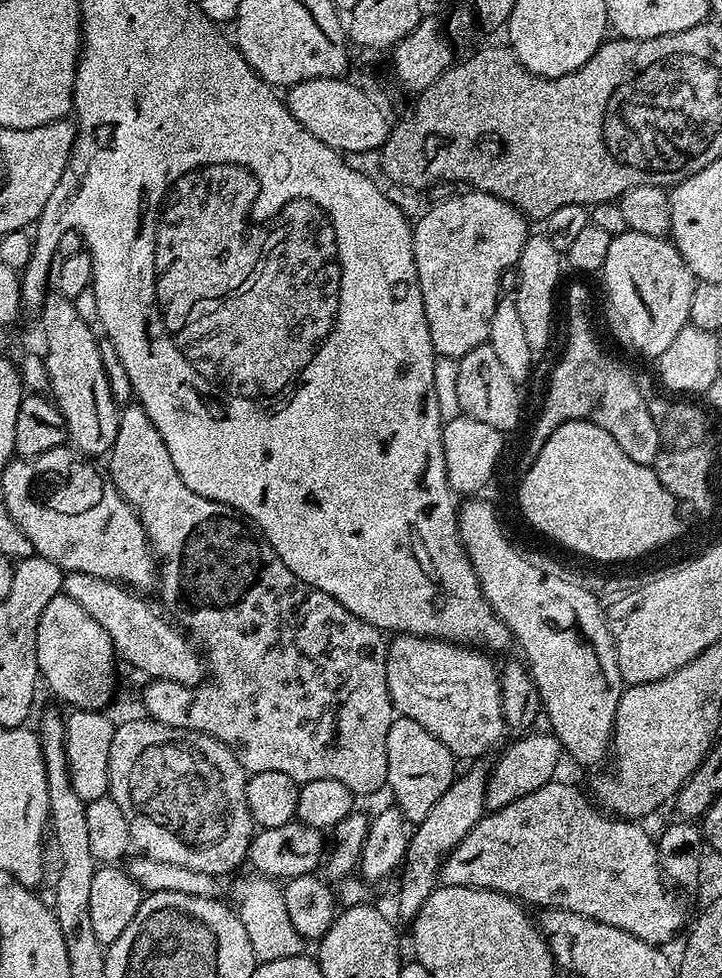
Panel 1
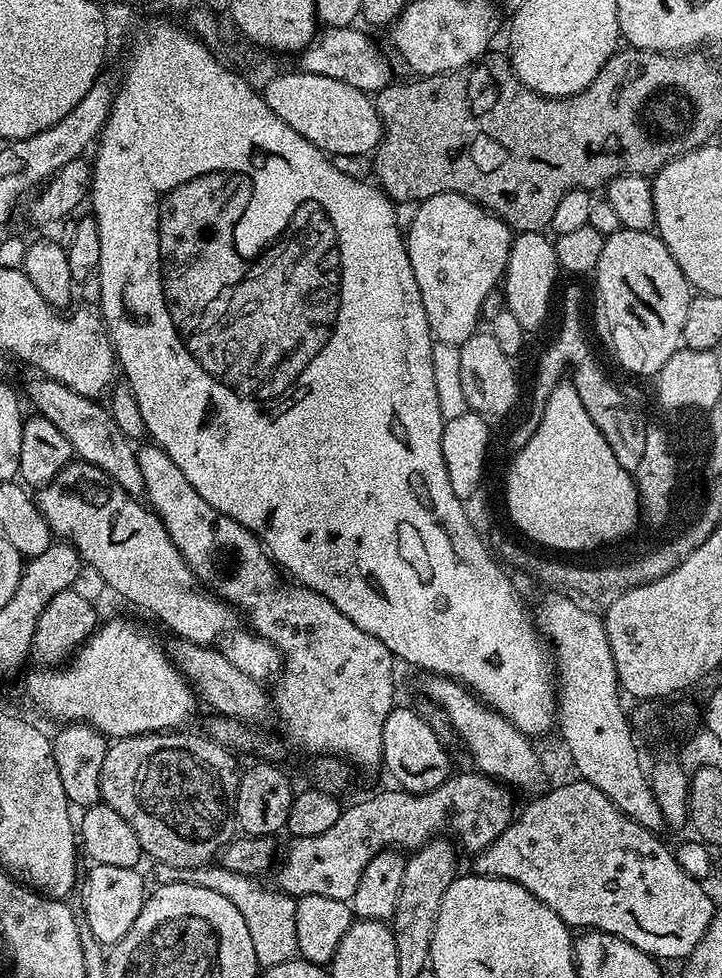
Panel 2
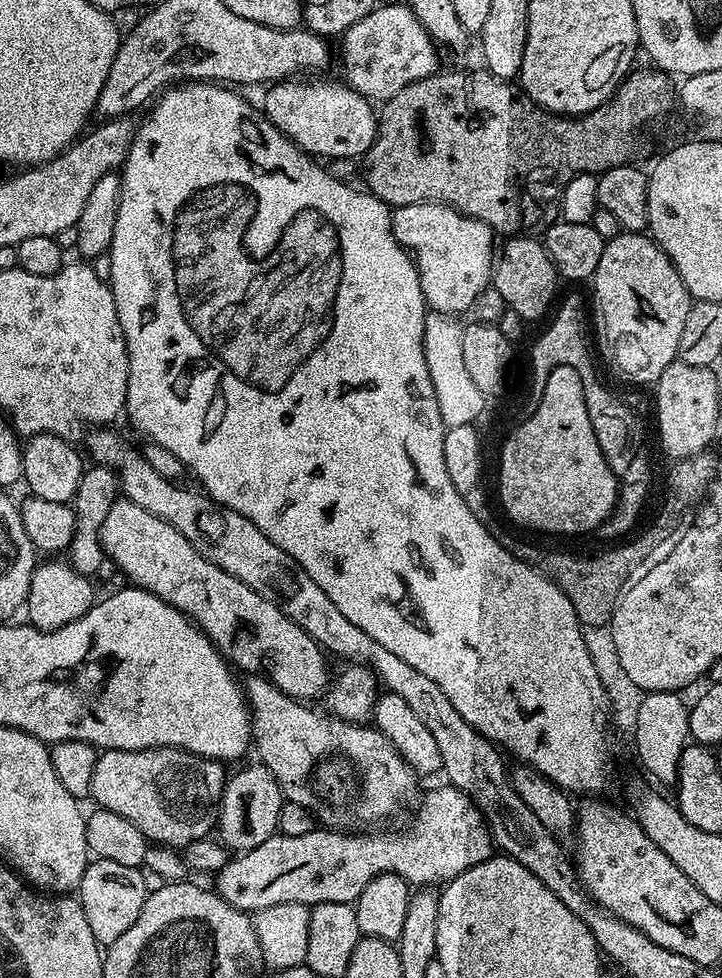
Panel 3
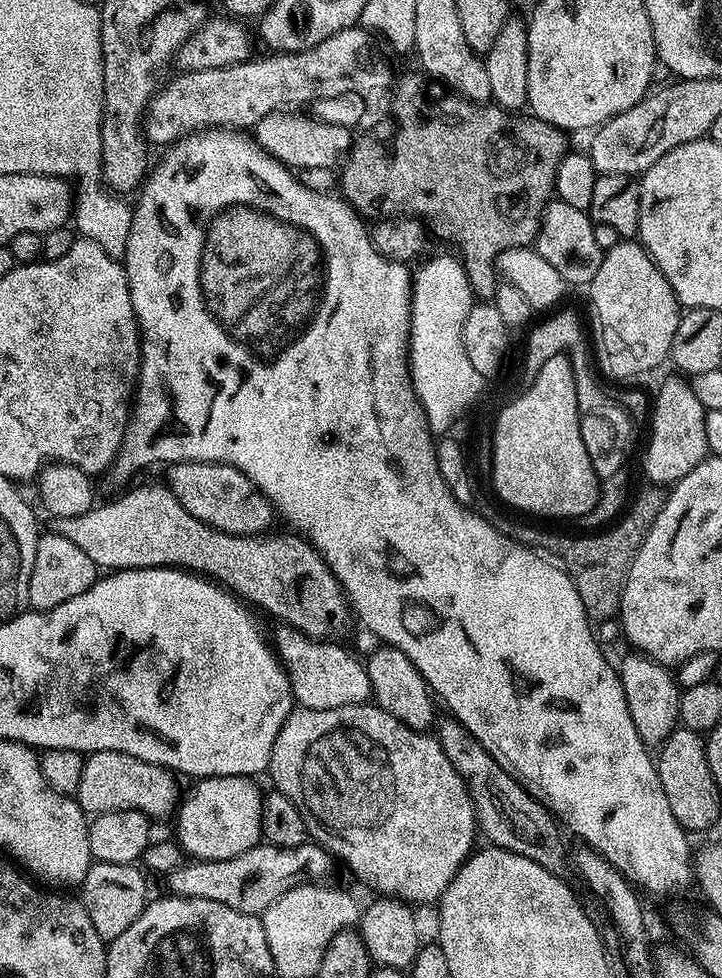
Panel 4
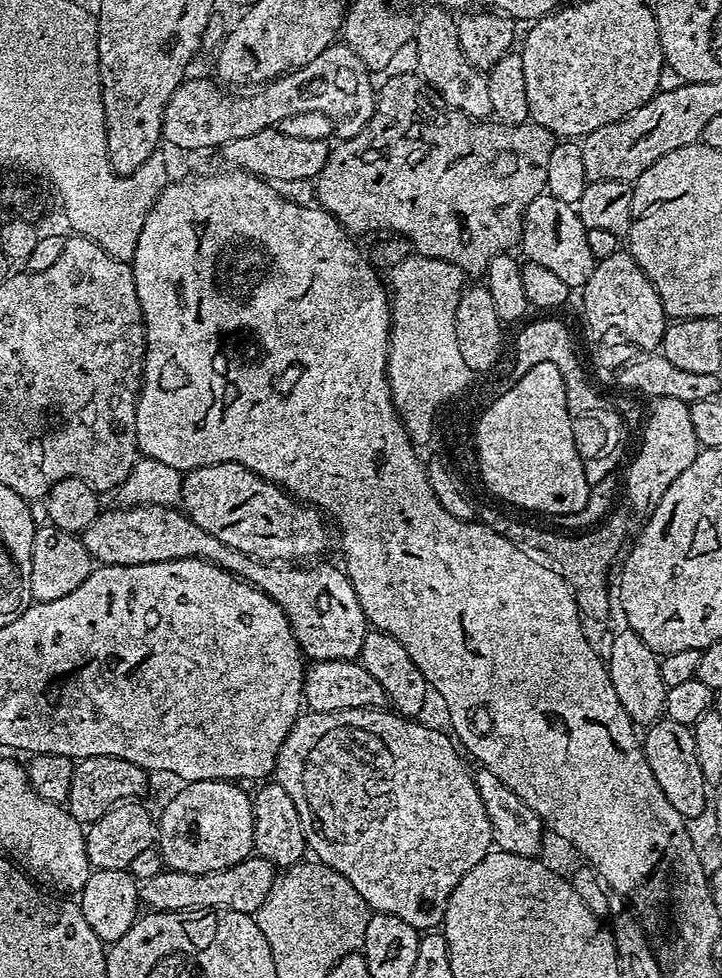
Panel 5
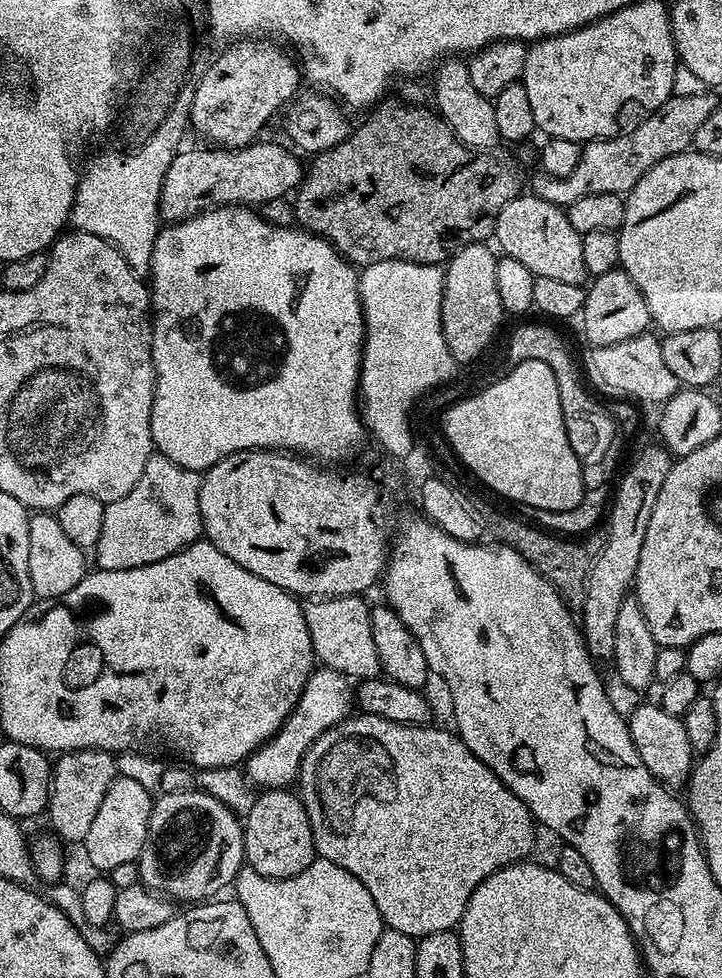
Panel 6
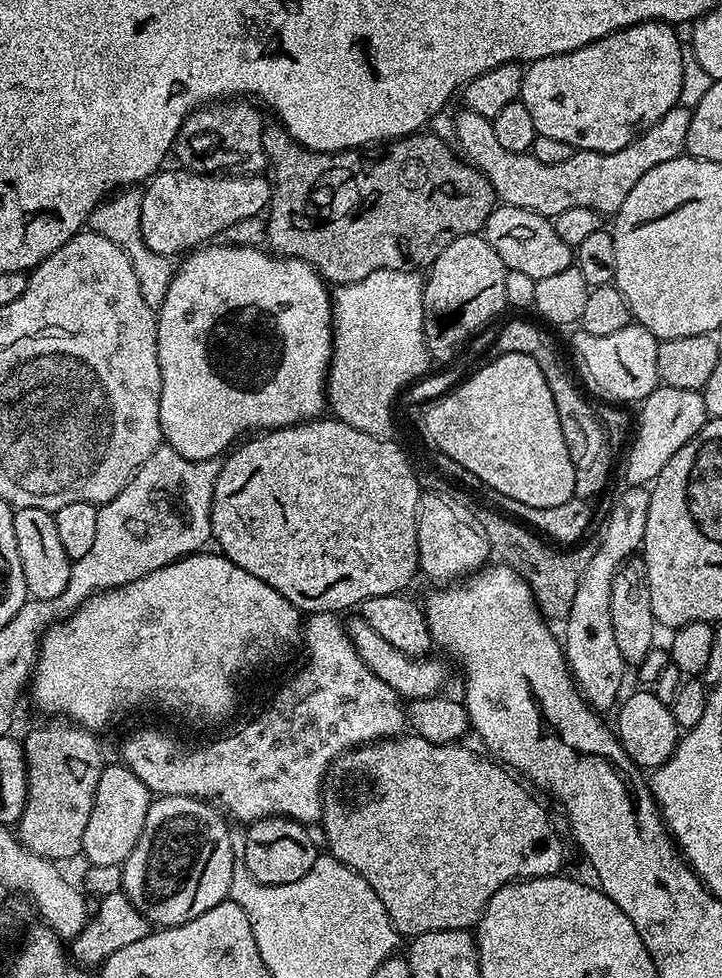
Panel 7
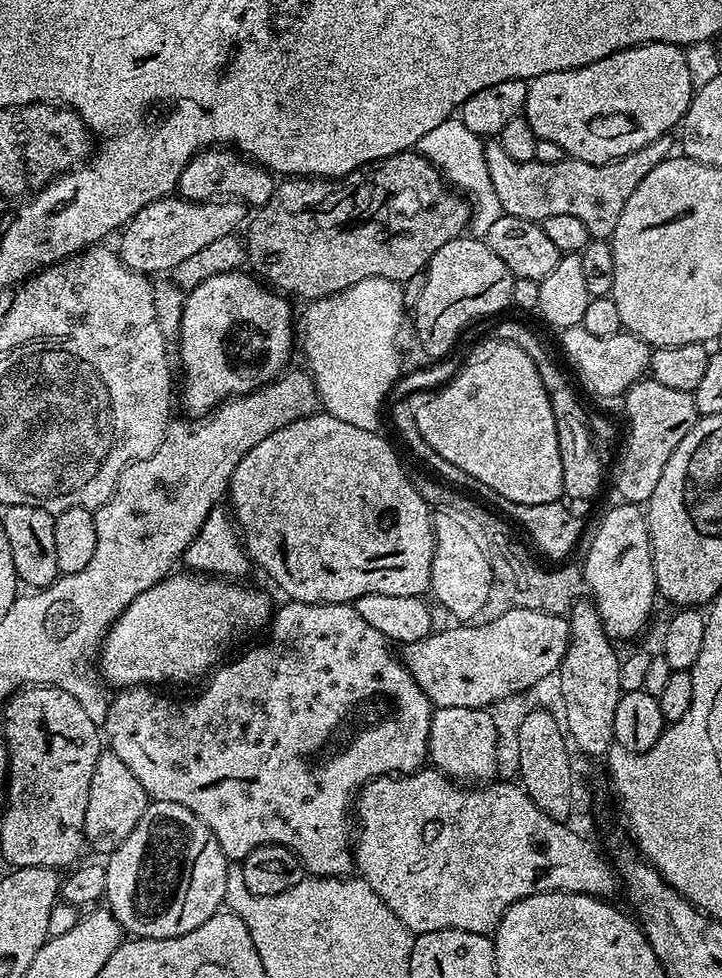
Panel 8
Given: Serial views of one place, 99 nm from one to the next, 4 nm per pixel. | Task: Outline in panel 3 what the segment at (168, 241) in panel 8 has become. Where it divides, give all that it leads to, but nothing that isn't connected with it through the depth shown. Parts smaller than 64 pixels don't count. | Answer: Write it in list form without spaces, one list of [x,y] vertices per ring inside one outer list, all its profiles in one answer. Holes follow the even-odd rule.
[[[289,78],[267,89],[262,111],[268,121],[313,158],[326,156],[331,161],[363,157],[376,141],[378,127],[378,116],[370,101],[343,82],[312,80],[307,84],[304,80],[307,79]]]

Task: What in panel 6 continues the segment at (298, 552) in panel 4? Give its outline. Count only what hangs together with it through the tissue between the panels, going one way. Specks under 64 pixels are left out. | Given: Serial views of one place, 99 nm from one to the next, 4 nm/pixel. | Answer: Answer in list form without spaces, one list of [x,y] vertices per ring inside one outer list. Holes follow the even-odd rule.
[[[330,596],[327,598],[312,598],[303,605],[306,626],[312,643],[312,655],[323,667],[333,668],[343,676],[355,678],[357,681],[374,680],[381,675],[378,652],[374,650],[374,634],[372,633],[372,618],[370,604],[359,596]]]

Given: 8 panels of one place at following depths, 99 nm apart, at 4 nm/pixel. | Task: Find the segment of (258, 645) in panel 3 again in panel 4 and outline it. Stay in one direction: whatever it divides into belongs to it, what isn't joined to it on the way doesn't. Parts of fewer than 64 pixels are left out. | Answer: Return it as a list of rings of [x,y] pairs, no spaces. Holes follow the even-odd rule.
[[[280,626],[277,630],[274,652],[288,677],[293,701],[310,710],[338,710],[342,706],[365,703],[372,694],[367,667],[354,660],[340,645],[324,643],[328,642],[291,626]]]

